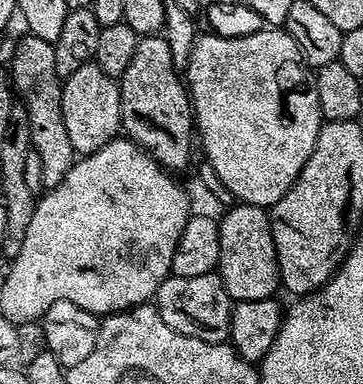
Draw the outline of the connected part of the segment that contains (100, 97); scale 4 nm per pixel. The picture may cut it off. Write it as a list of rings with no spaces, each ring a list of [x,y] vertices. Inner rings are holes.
[[[95,61],[73,72],[63,81],[62,88],[62,118],[77,155],[92,154],[119,135],[122,128],[119,83],[106,76]]]

